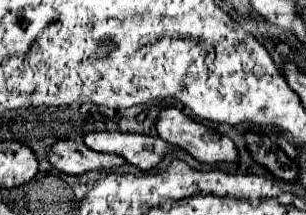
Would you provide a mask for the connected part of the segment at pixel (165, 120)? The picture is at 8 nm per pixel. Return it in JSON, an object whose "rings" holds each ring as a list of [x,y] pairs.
{"rings":[[[174,107],[160,111],[156,131],[166,143],[184,149],[200,163],[234,161],[238,157],[238,151],[228,137],[212,131]]]}

